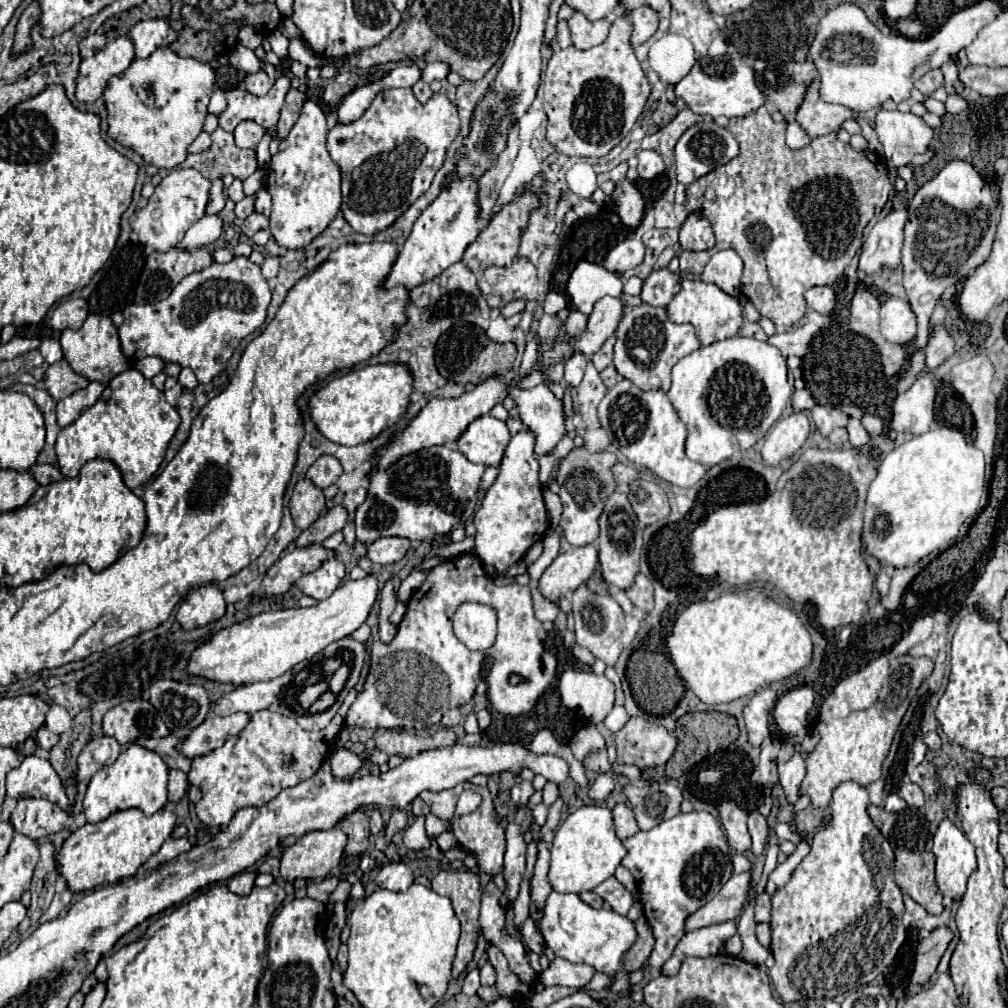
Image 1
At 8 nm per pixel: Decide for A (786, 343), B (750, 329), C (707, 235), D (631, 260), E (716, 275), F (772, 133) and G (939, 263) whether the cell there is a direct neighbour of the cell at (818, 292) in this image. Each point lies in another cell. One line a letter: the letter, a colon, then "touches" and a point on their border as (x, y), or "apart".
A: touches (820, 313)
B: apart
C: apart
D: apart
E: apart
F: touches (812, 287)
G: apart

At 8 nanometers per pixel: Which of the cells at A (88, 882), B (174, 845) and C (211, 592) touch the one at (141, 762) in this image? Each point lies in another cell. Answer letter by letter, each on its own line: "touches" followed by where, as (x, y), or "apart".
A: touches (124, 809)
B: apart
C: apart

